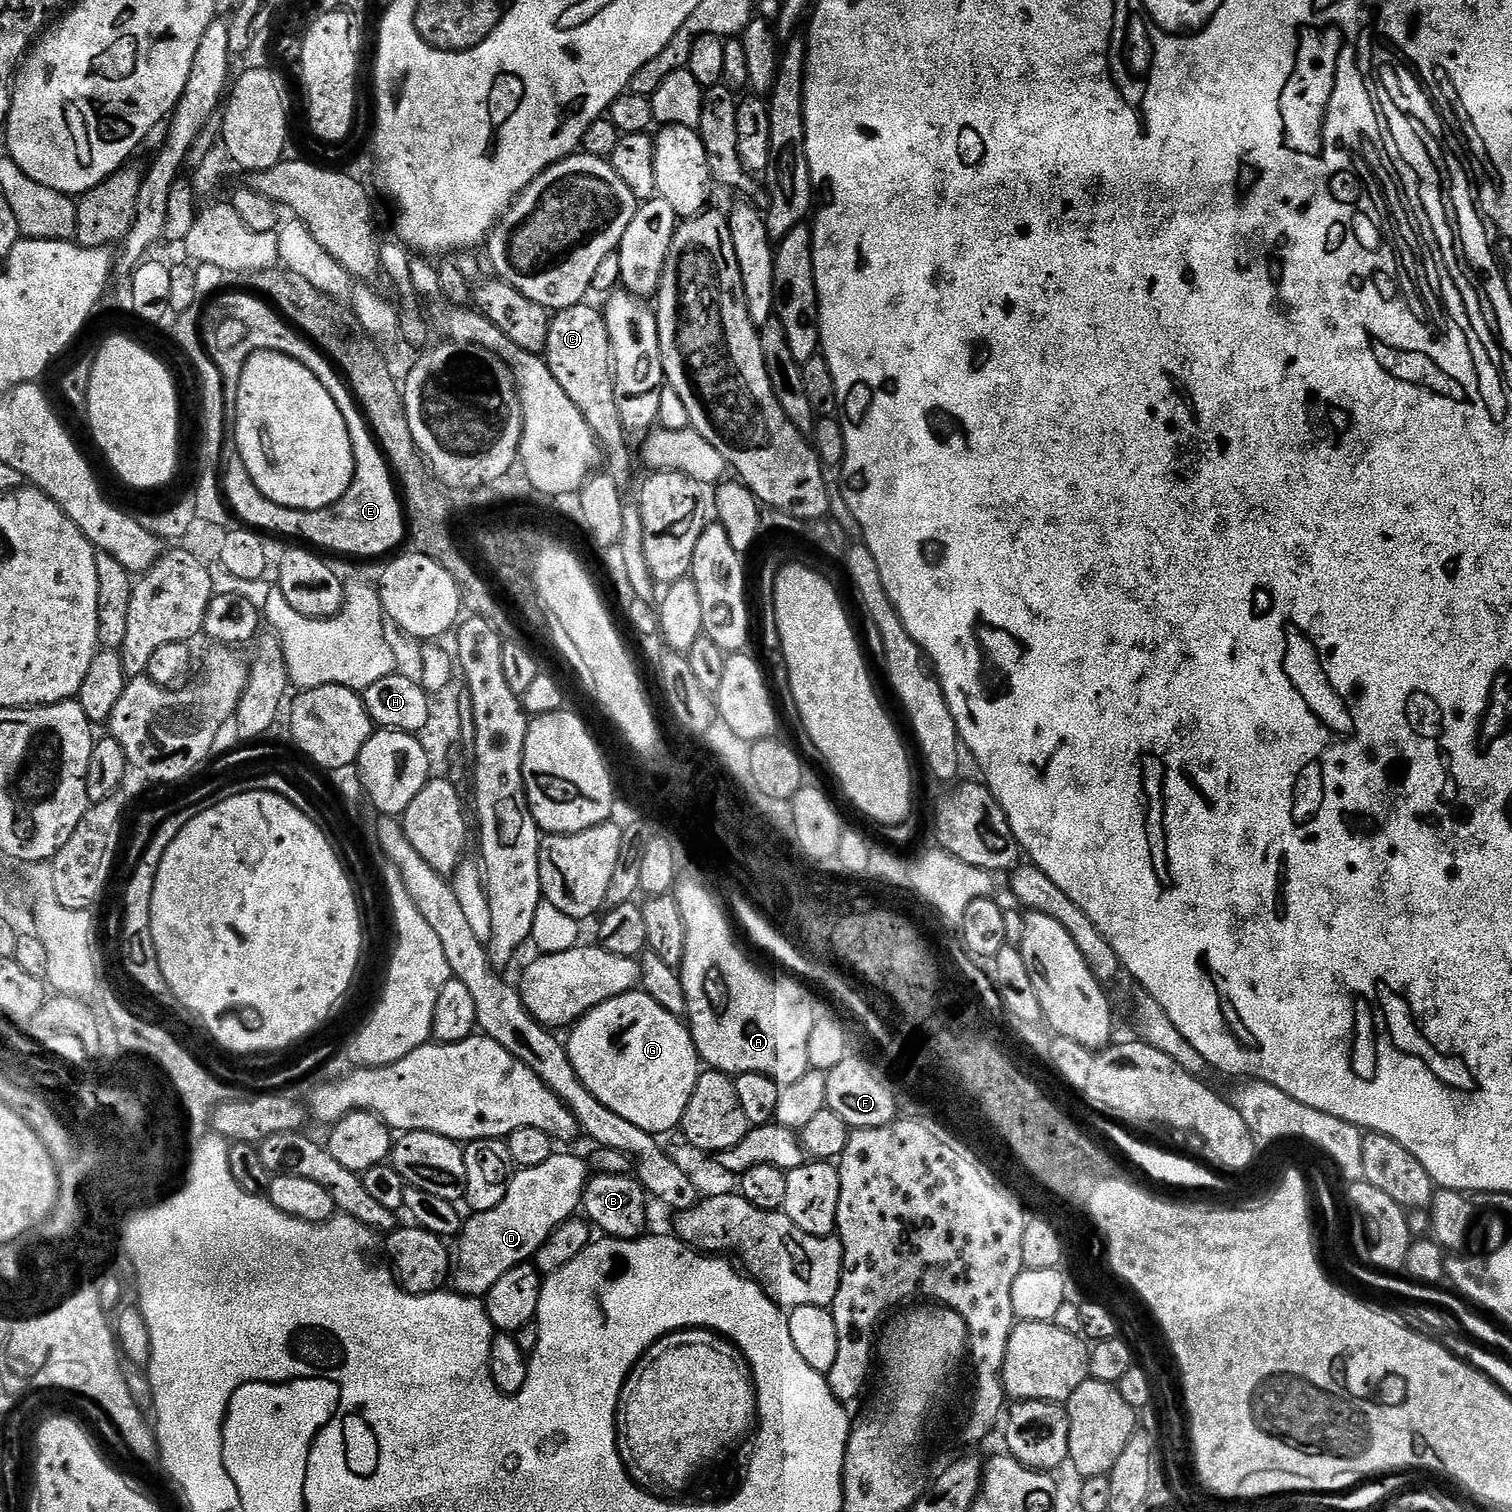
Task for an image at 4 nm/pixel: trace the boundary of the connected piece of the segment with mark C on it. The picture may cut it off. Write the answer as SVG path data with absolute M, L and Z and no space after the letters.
M591 303L575 304L569 308L559 309L550 319L550 334L546 338L546 346L542 353L544 361L548 363L550 374L566 390L570 402L578 406L582 418L590 426L590 430L596 435L596 439L602 449L603 463L608 463L606 475L614 478L614 486L622 490L628 490L632 484L632 456L628 453L629 437L622 426L622 418L618 414L618 402L614 398L614 370L612 369L612 347L610 346L610 334L606 334L606 322L603 311L599 307L591 308Z

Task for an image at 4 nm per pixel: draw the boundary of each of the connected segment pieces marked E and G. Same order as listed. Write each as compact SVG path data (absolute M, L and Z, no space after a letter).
M248 290L227 292L209 299L208 308L206 304L203 309L204 348L207 349L212 344L296 344L296 360L302 362L302 366L316 364L312 372L320 372L320 376L332 376L330 398L334 398L338 410L342 410L342 418L346 422L346 430L350 430L350 442L356 455L356 478L346 490L346 494L342 494L342 498L329 508L317 512L303 512L270 502L266 494L262 494L258 486L254 486L240 455L233 455L232 461L228 465L225 463L222 468L224 498L228 501L233 517L241 525L257 533L273 532L276 535L273 537L276 538L289 536L292 539L289 541L303 542L325 553L341 552L344 556L384 556L387 552L395 553L395 548L406 540L406 513L402 507L402 496L398 491L394 473L384 453L380 451L380 445L376 443L355 396L344 396L344 391L349 387L343 375L334 367L333 361L329 360L311 339L305 338L285 320L267 299Z
M633 990L622 994L618 998L610 998L606 1002L602 1002L594 1010L587 1012L582 1019L577 1020L575 1024L571 1025L567 1035L568 1034L566 1051L570 1062L578 1074L581 1084L586 1086L586 1090L590 1094L594 1094L594 1098L598 1098L598 1102L602 1102L602 1106L614 1110L614 1114L626 1118L626 1122L634 1122L634 1126L638 1126L642 1130L653 1134L668 1132L671 1128L679 1129L681 1125L683 1125L686 1106L690 1106L690 1098L694 1094L694 1086L698 1086L698 1078L702 1071L702 1061L700 1055L696 1053L696 1047L692 1041L692 1034L688 1031L685 1021L681 1019L681 1017L662 1010L662 1006L658 1006L658 1002L654 1002L654 998L647 996L643 990Z

